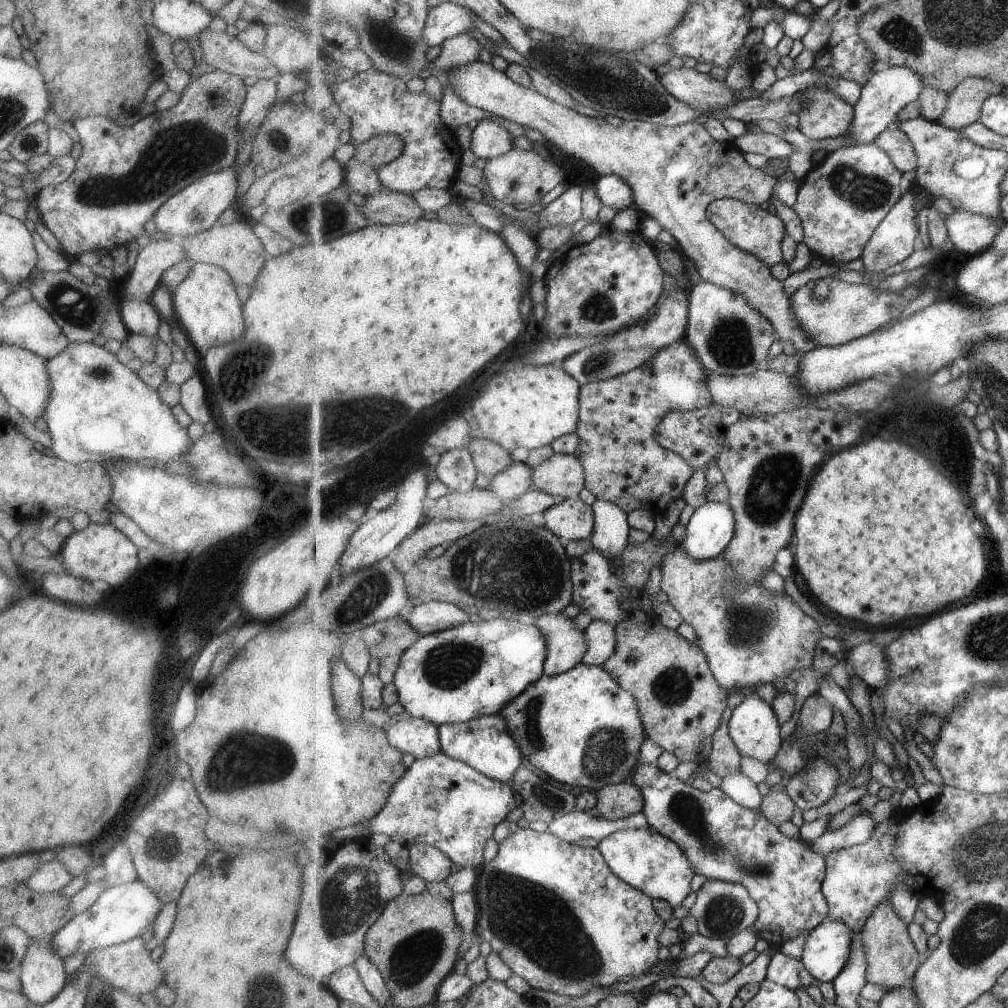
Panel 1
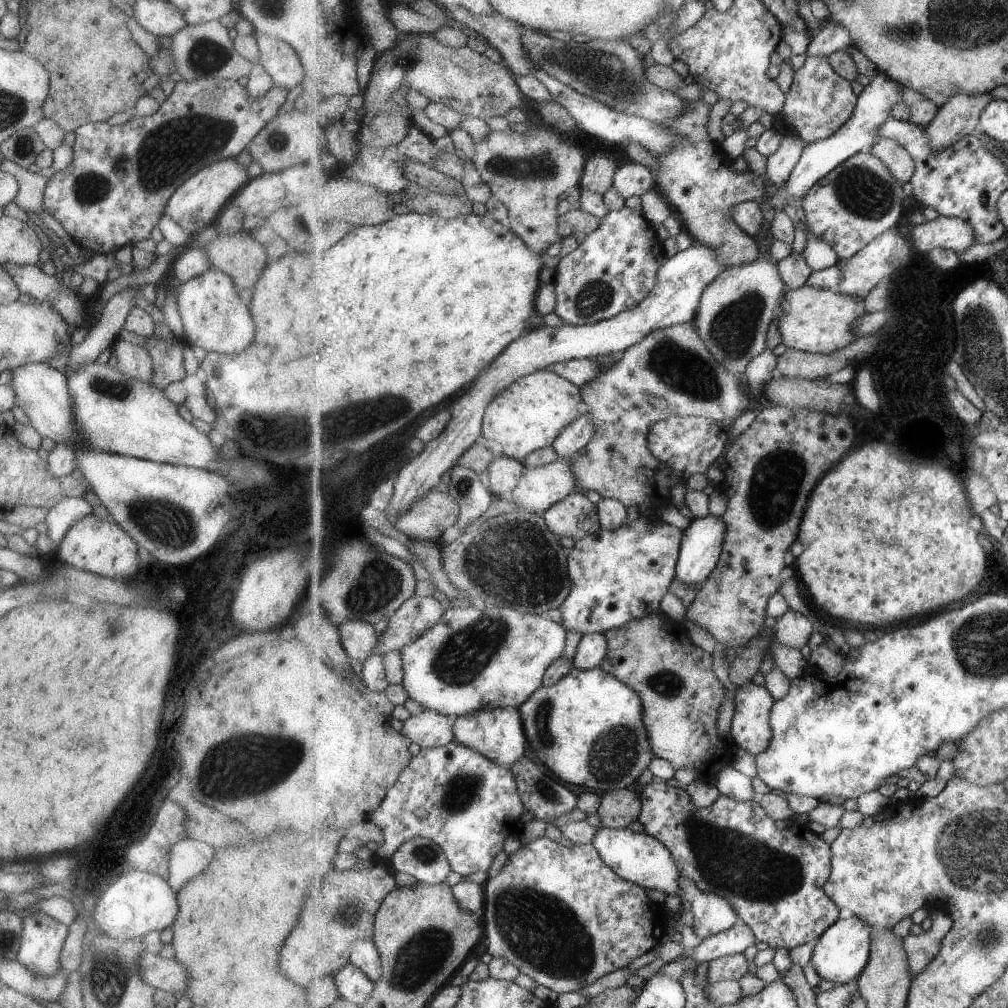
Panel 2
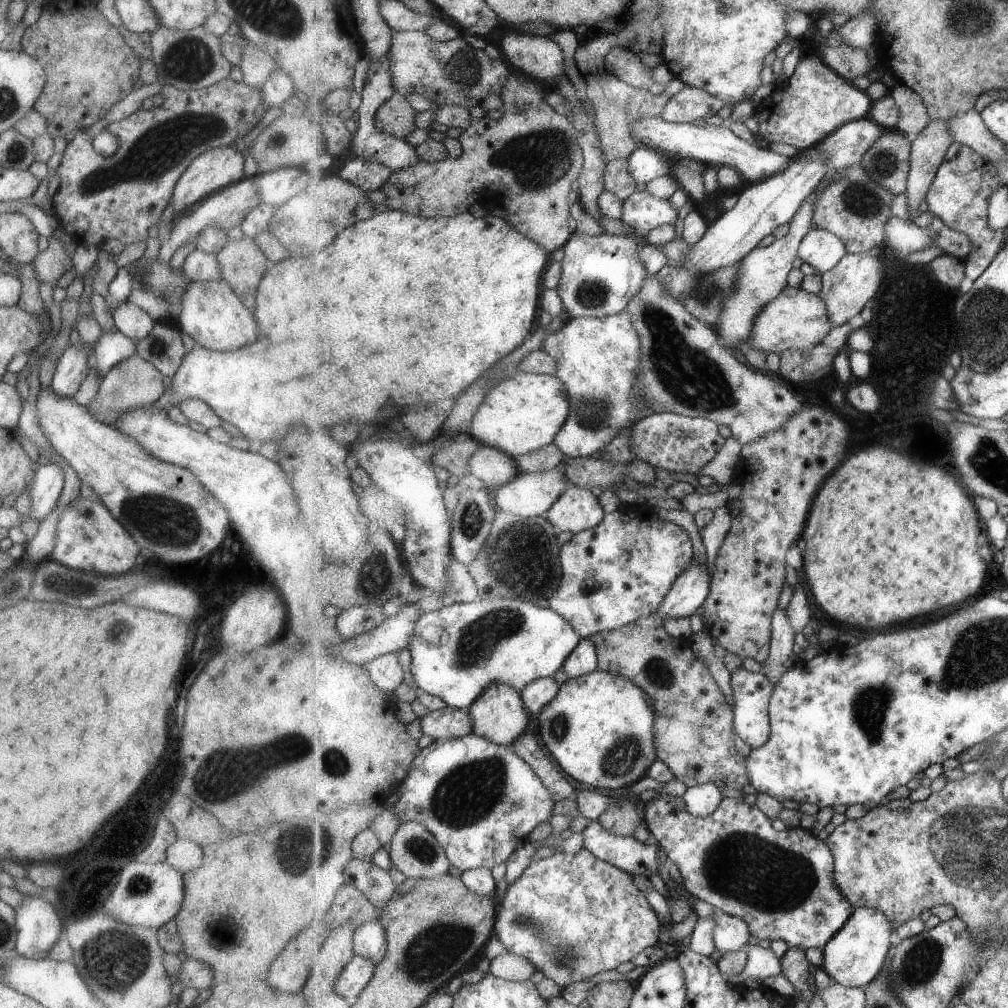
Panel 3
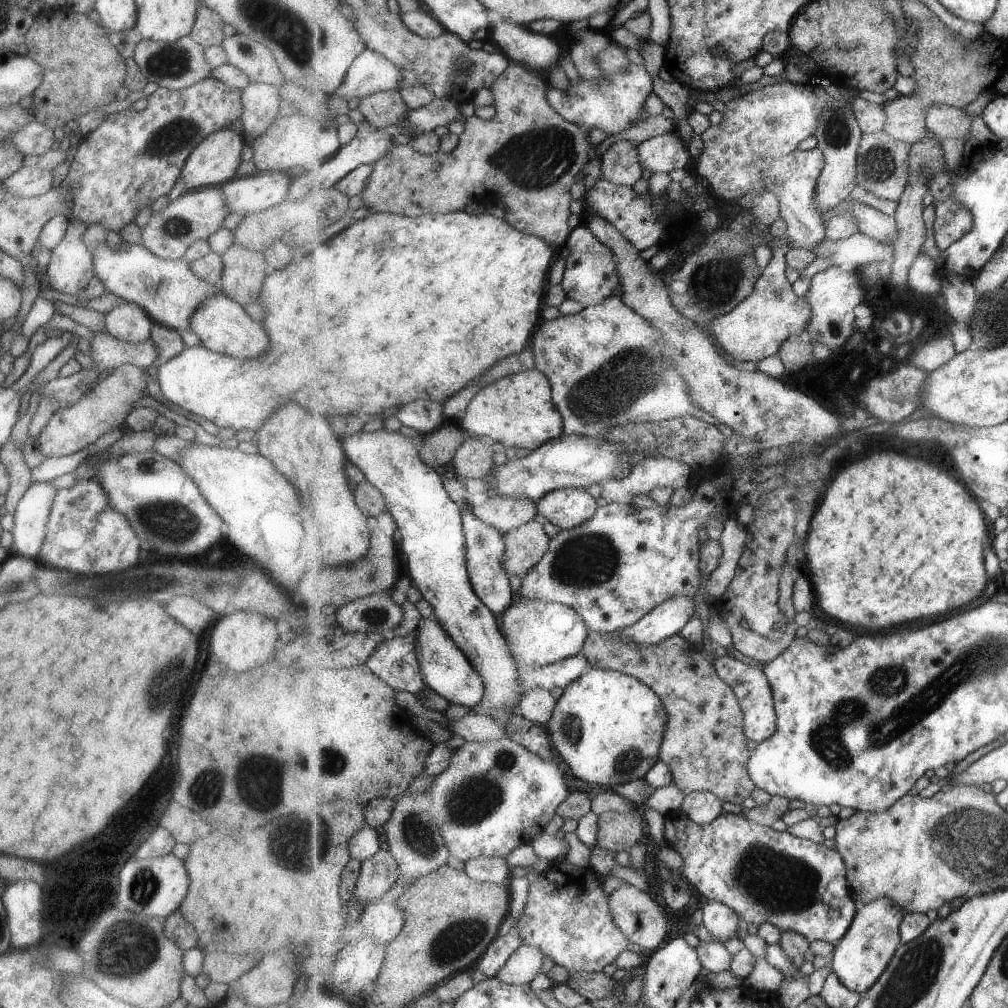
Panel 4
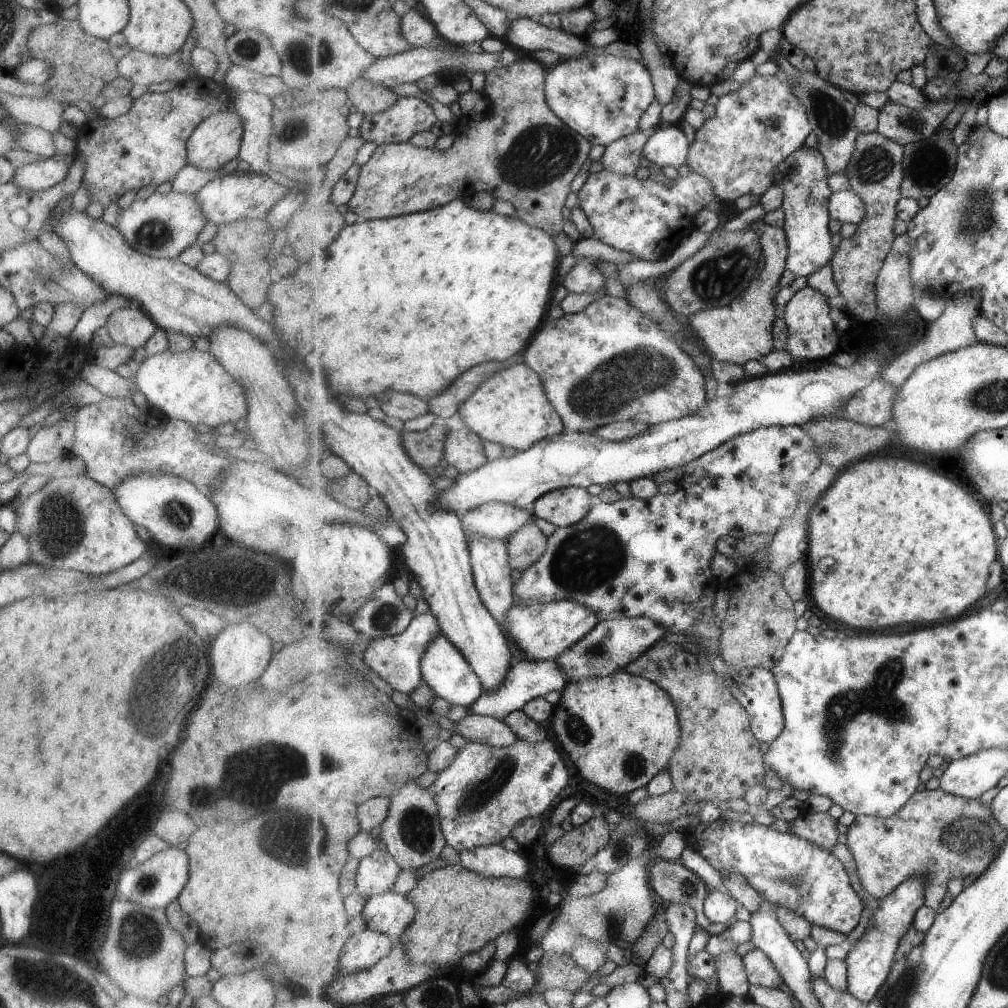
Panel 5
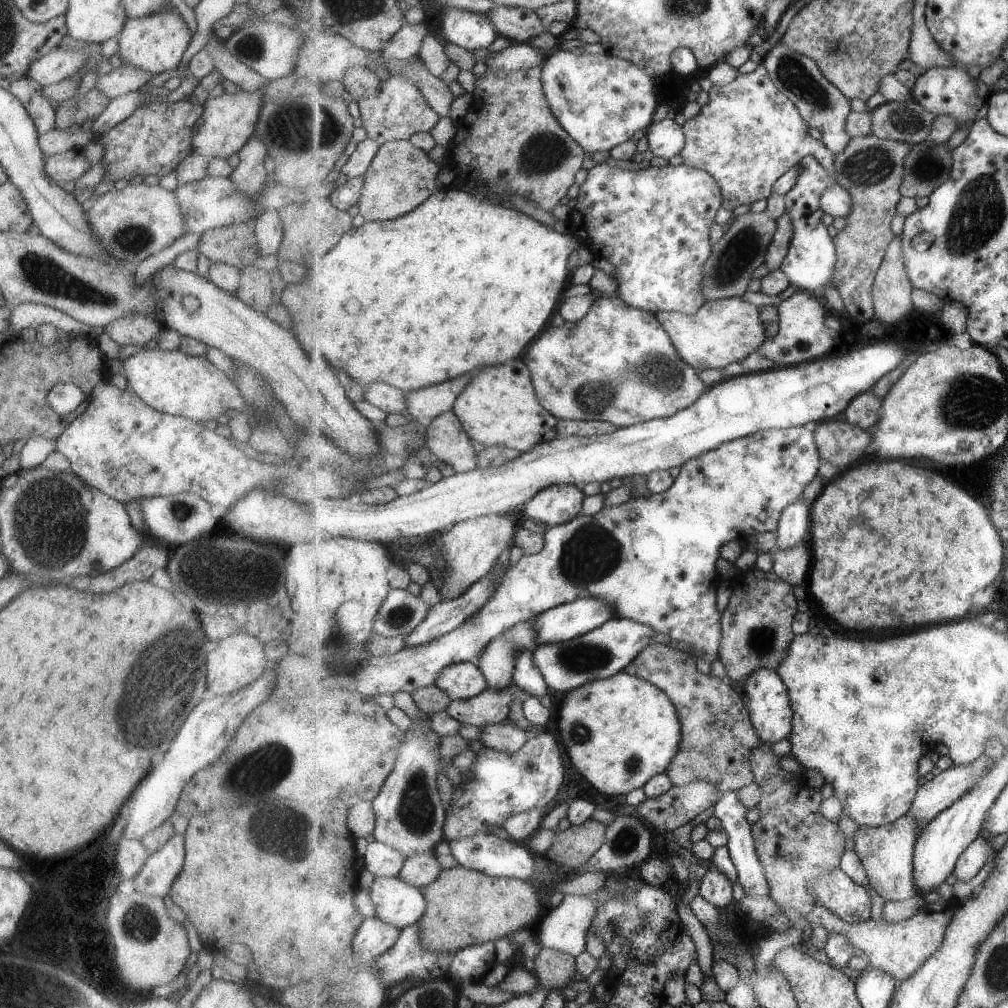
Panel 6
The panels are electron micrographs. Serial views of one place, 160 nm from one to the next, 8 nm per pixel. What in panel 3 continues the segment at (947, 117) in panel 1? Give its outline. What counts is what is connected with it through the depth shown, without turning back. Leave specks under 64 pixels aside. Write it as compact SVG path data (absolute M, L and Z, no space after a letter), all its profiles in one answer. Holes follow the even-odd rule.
M951 119L931 121L925 130L912 140L912 163L906 190L911 216L909 220L920 214L917 208L927 198L937 170L941 168L947 151L956 141L948 120Z

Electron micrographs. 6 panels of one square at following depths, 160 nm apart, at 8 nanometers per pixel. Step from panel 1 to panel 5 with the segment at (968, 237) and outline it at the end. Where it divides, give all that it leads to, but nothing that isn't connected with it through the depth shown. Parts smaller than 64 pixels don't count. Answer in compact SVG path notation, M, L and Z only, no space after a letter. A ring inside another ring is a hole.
M853 189L833 193L828 199L828 207L832 219L841 223L852 223L858 226L865 220L865 202Z

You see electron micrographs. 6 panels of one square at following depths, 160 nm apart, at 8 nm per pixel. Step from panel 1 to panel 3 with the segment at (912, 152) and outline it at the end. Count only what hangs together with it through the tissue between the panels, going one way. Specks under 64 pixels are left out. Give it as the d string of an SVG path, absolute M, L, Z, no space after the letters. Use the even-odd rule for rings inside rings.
M899 131L885 133L860 162L881 186L896 195L906 192L912 163L912 141Z

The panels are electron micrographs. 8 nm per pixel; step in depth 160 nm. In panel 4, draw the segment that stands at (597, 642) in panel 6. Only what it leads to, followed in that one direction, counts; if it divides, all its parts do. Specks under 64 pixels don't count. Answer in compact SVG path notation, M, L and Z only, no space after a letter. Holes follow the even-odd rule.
M676 596L661 603L633 626L617 631L624 641L651 646L677 634L695 614L692 598Z

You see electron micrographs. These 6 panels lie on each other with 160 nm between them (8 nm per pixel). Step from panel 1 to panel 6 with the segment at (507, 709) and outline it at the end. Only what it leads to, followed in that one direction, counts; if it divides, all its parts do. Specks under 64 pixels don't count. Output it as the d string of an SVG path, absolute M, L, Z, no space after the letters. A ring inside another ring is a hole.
M619 671L617 674L606 679L599 679L593 682L589 681L586 685L580 686L578 689L566 692L557 712L556 724L561 744L566 751L566 757L569 757L570 762L578 769L578 772L595 789L607 795L613 794L613 796L617 796L617 794L621 794L623 796L623 794L629 794L631 790L635 790L640 786L644 787L654 776L666 773L669 770L670 762L673 761L674 756L682 746L682 719L678 713L678 707L672 701L670 695L658 686L655 686L655 683L639 678L634 674L629 674L627 671Z

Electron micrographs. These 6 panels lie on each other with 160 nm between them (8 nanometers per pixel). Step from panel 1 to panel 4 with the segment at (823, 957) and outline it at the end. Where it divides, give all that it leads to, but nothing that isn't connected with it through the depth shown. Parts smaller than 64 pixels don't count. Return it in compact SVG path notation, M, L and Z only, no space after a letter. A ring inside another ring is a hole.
M889 897L878 898L858 910L854 924L836 943L830 957L836 975L847 988L865 994L887 970L897 949L901 946L900 926L904 916L905 908Z

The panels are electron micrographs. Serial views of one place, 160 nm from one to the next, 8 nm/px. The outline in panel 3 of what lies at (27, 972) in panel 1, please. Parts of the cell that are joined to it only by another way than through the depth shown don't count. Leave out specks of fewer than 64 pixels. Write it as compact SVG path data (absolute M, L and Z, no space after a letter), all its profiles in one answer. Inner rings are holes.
M24 895L15 911L16 943L14 951L28 959L45 959L64 924L52 904L41 897Z

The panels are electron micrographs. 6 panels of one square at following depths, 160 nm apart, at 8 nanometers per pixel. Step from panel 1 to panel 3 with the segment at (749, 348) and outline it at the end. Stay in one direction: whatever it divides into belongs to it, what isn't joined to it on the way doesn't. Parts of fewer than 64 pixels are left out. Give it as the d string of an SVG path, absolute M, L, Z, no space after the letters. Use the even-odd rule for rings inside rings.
M831 169L821 181L818 188L809 195L798 208L797 214L790 220L790 233L782 239L776 239L768 247L753 249L743 260L736 276L736 287L733 294L726 298L722 306L720 319L715 326L721 344L735 356L741 357L747 349L747 344L752 339L753 327L757 317L773 302L788 285L788 277L793 270L793 262L800 255L801 240L807 236L807 232L814 223L813 213L818 194L822 193L834 178L838 177L838 171Z

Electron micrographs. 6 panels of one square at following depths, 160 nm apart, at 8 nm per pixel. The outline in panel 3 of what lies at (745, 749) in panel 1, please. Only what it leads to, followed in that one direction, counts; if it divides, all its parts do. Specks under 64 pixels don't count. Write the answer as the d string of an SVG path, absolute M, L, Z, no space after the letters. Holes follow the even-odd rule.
M745 668L732 674L734 727L736 734L750 746L758 749L770 741L772 726L770 721L770 702L774 696L774 684L763 672L754 673Z

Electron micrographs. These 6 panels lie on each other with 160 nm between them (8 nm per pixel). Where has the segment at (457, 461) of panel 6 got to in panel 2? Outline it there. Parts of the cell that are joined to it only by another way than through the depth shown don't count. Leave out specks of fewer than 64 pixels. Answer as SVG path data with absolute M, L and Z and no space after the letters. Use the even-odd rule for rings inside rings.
M497 452L496 459L489 465L491 490L495 494L505 494L515 490L520 485L522 476L527 472L524 462L503 456Z

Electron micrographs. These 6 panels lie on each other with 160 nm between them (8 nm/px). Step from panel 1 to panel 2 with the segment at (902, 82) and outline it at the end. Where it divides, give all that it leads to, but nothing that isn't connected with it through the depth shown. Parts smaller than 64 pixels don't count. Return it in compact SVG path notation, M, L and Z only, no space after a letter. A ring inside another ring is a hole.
M878 72L858 96L858 105L854 110L854 115L851 116L842 128L825 140L807 145L802 152L797 166L793 169L787 184L784 185L785 188L782 191L779 190L779 192L776 189L771 201L767 200L765 196L759 199L768 218L772 219L774 217L773 214L784 211L784 206L787 203L791 201L795 202L801 196L804 198L816 182L819 182L834 168L849 160L855 153L873 147L878 141L878 135L882 130L882 126L891 120L894 106L904 100L902 86L903 84L892 79L888 74Z

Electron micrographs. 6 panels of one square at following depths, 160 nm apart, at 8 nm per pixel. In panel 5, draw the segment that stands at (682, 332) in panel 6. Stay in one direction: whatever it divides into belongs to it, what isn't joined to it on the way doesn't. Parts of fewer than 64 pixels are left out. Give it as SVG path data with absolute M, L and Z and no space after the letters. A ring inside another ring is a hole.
M763 220L753 223L753 229L758 230L761 236L761 245L765 257L764 269L759 275L751 282L747 290L743 292L734 302L729 306L709 308L691 314L688 317L688 328L691 328L702 341L703 347L707 354L712 358L712 361L729 362L737 365L744 366L751 360L761 361L763 356L774 352L774 325L775 325L775 296L777 292L782 290L780 286L780 279L783 274L788 270L786 263L789 257L789 244L788 237L784 228L773 227L767 225Z

